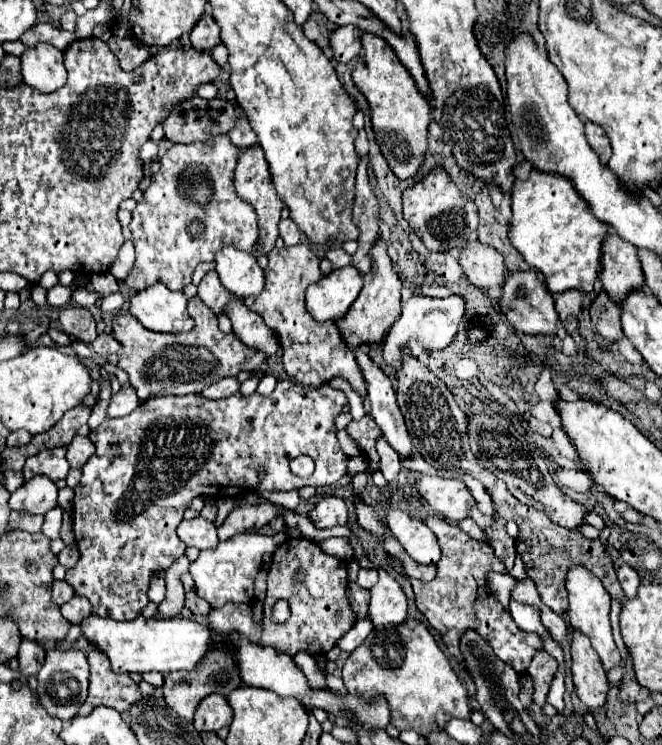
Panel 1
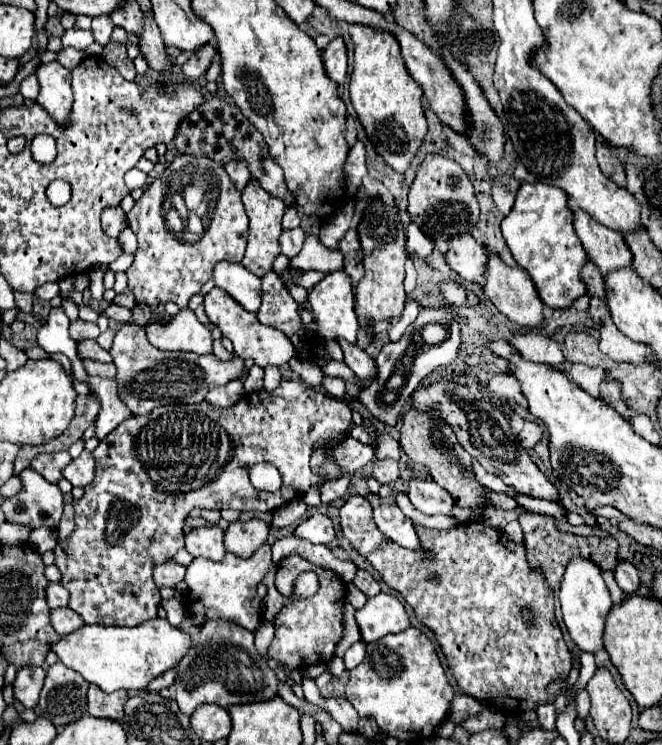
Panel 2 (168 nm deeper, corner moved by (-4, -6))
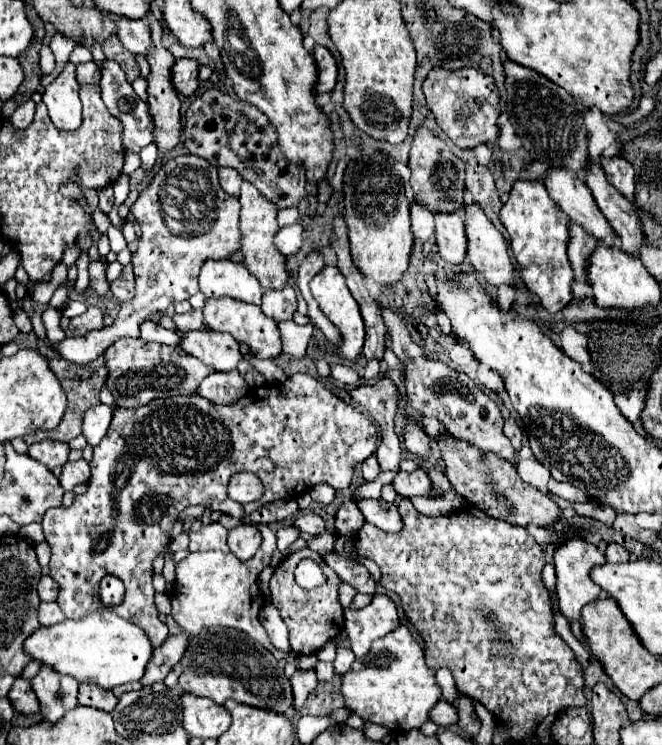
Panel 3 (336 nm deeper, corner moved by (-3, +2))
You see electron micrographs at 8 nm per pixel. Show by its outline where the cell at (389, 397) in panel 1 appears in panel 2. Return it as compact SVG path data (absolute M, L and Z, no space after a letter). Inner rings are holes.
M336 339L336 341L344 351L344 363L354 371L354 375L358 375L362 381L368 381L376 375L374 359L370 359L366 351L362 351L356 345L350 345L346 339Z

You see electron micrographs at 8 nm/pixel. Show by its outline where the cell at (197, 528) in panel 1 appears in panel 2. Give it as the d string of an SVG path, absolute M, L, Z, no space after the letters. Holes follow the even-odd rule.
M206 525L190 531L186 535L186 549L194 557L204 557L210 561L220 561L226 555L224 533L218 525Z

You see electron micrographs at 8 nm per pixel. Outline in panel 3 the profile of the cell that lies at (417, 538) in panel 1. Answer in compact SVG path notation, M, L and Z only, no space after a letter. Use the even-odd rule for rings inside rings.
M361 499L357 501L367 523L373 523L385 533L397 533L403 529L403 519L399 515L397 503L387 503L383 499Z

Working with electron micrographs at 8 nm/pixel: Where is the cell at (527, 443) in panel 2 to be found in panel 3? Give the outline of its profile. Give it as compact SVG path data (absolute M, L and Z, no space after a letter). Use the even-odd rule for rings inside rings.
M507 419L503 431L505 431L505 435L511 439L515 451L519 451L519 449L521 449L521 439L523 439L523 431L521 431L519 423L517 423L515 419Z

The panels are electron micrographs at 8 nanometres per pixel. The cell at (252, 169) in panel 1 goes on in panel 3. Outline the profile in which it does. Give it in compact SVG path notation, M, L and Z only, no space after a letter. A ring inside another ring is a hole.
M251 183L241 185L241 235L243 235L243 265L249 269L251 275L259 279L263 289L281 289L287 285L287 271L285 271L285 257L277 251L273 237L279 231L277 225L277 211L275 203L259 195Z

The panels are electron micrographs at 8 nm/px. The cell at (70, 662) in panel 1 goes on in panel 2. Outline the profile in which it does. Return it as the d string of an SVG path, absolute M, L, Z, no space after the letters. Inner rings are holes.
M54 663L46 671L44 687L40 691L40 711L42 717L54 723L56 729L66 723L78 721L86 713L86 691L88 681L76 671L64 667L64 663Z

